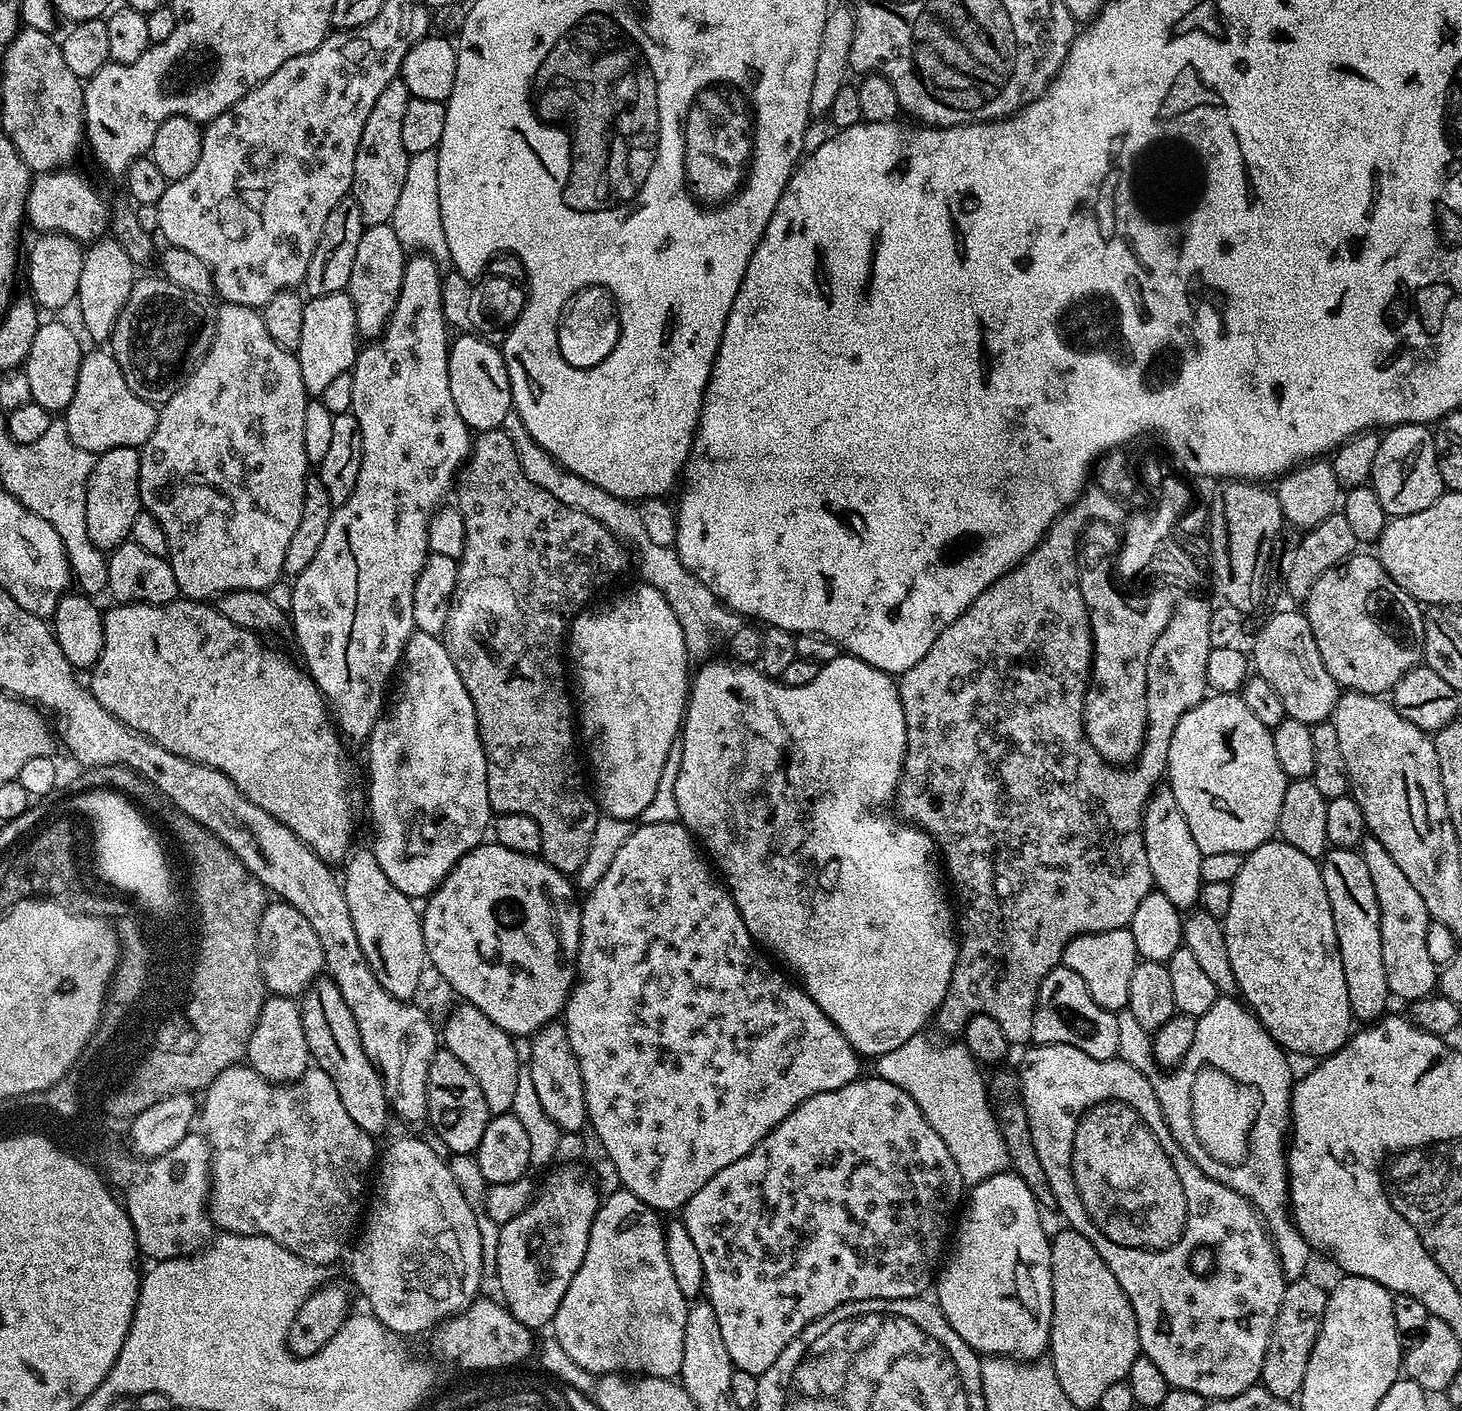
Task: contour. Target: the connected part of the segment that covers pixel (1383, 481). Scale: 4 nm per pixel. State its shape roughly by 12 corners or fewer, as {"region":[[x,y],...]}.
{"region":[[1433,429],[1380,436],[1370,487],[1390,518],[1434,506],[1446,489]]}

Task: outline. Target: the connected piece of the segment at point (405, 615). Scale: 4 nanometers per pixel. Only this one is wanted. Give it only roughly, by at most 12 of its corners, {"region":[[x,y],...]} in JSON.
{"region":[[412,254],[356,354],[354,494],[290,632],[367,741],[416,631],[428,524],[473,433],[441,265]]}

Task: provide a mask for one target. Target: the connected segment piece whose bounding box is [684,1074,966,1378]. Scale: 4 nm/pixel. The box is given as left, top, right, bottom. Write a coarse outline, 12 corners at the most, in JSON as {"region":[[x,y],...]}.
{"region":[[875,1074],[684,1220],[737,1372],[933,1287],[966,1185]]}

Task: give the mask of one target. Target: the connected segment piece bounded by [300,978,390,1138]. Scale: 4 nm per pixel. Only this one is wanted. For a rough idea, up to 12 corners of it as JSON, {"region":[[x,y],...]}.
{"region":[[331,978],[300,1013],[315,1067],[368,1136],[390,1117],[379,1070]]}

